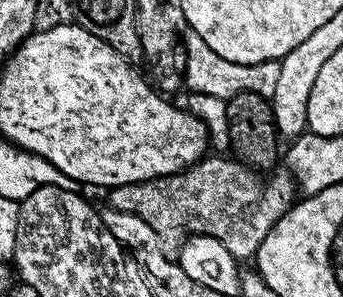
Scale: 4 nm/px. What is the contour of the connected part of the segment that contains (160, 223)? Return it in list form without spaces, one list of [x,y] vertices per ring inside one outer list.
[[[219,153],[213,155],[176,175],[110,188],[106,192],[106,202],[121,213],[141,217],[141,221],[157,233],[157,241],[161,241],[167,259],[178,260],[187,236],[208,235],[221,241],[235,260],[250,260],[261,241],[265,241],[267,234],[275,228],[275,222],[296,202],[295,180],[283,169],[264,178],[234,157],[222,159]]]

